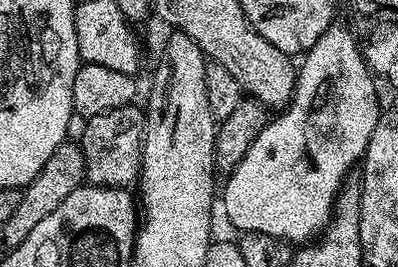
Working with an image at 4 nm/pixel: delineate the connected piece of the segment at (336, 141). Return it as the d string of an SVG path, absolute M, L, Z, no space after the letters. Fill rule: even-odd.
M340 21L333 22L322 37L314 41L302 62L298 67L292 100L277 114L280 116L276 120L273 118L265 124L246 150L245 159L222 183L224 211L237 227L237 232L266 233L277 241L295 245L315 240L331 224L336 199L350 175L348 170L363 160L382 110L382 102L376 96L377 80L364 60L361 44L356 44L351 29L343 27Z

